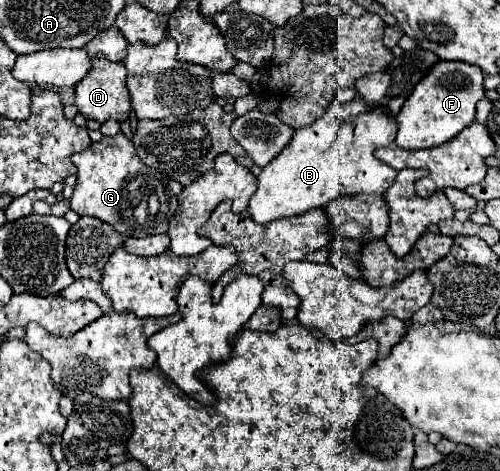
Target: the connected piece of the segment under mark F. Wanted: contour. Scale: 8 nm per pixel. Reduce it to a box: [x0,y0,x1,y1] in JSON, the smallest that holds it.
[395,61,483,149]

